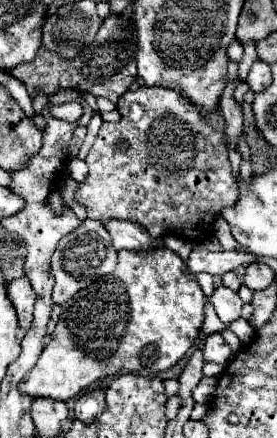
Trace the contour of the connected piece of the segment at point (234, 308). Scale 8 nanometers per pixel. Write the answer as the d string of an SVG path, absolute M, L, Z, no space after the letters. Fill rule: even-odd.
M220 286L214 290L212 294L212 304L216 308L216 314L218 318L224 322L224 324L230 324L234 320L238 320L242 316L242 300L238 296L238 292L232 292L228 290L226 286Z

